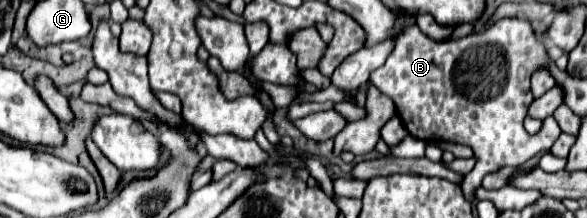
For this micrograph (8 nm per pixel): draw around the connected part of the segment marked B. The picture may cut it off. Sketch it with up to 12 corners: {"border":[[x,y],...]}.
{"border":[[530,22],[406,28],[370,82],[420,140],[466,144],[461,188],[561,134],[524,130],[548,62]]}

